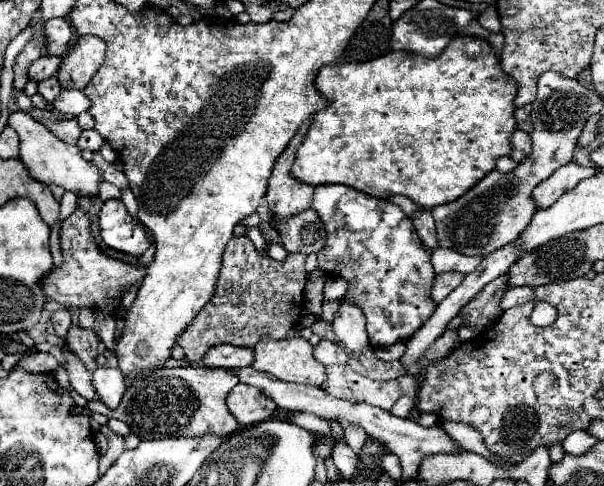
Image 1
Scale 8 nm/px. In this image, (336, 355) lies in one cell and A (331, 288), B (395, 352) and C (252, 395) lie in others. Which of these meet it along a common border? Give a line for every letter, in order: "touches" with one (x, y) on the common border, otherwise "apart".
A: apart
B: apart
C: apart

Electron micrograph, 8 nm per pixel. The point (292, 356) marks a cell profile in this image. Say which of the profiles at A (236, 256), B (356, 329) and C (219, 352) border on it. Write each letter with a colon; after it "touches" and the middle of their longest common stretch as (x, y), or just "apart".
A: touches (271, 338)
B: apart
C: touches (254, 356)

